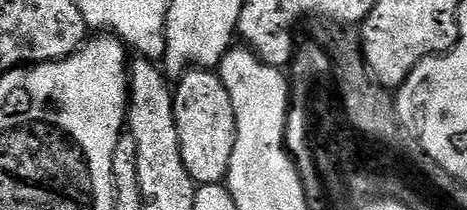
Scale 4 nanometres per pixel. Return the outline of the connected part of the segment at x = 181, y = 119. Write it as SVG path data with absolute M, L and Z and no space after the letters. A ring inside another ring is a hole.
M190 68L176 79L173 96L175 124L183 164L198 186L224 183L229 176L231 156L235 152L237 125L231 108L231 96L223 88L220 73L209 68Z

